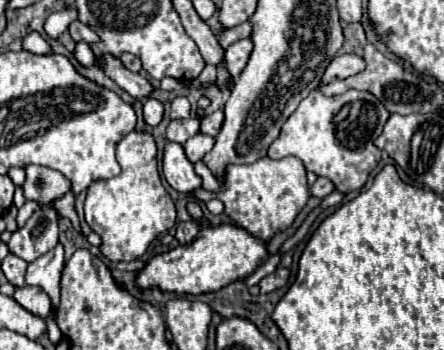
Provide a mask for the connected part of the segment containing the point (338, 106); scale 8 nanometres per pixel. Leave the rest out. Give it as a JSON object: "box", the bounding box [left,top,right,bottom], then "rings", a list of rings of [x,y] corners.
{"box":[270,89,390,193],"rings":[[[350,89],[338,97],[326,97],[320,91],[310,95],[298,105],[298,109],[282,125],[280,137],[270,145],[270,159],[284,159],[288,155],[298,157],[306,171],[326,177],[334,183],[334,189],[348,193],[360,189],[368,173],[378,165],[382,151],[374,145],[374,139],[382,133],[382,127],[390,113],[368,91]]]}

